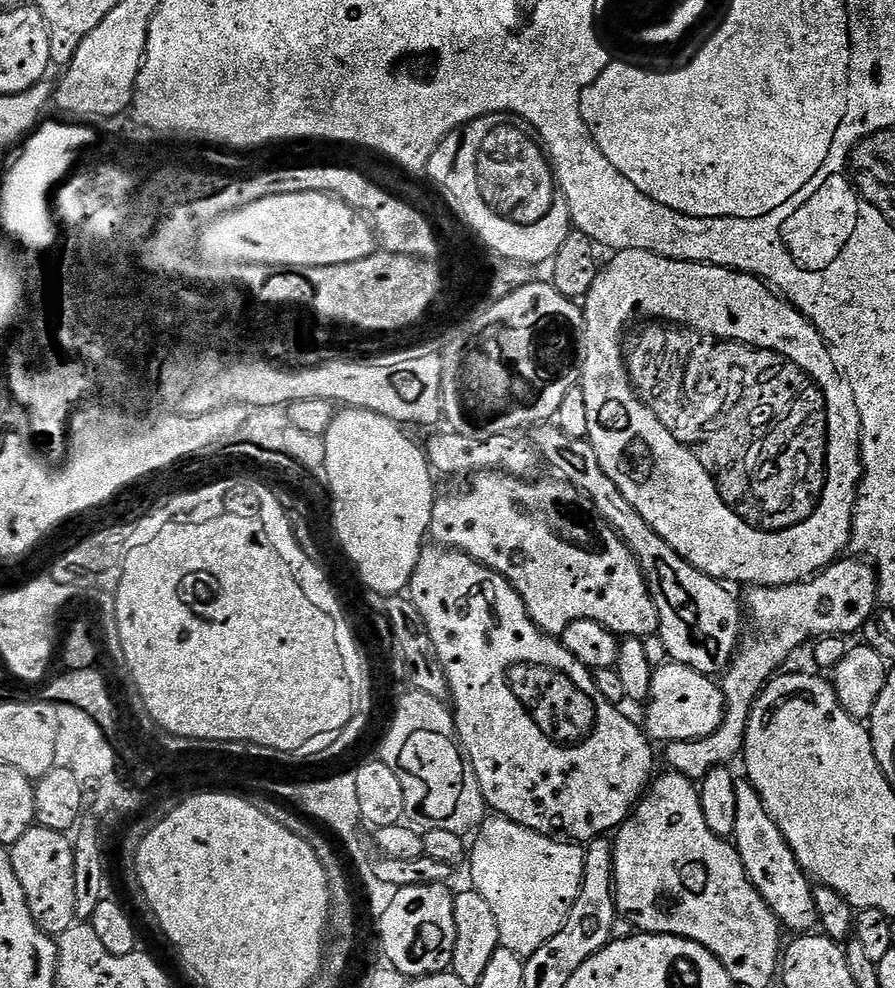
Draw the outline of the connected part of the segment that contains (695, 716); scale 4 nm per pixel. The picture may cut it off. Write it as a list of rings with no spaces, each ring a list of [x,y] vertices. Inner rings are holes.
[[[669,662],[659,665],[652,674],[652,686],[648,691],[648,724],[646,732],[653,741],[675,742],[701,740],[718,726],[724,718],[724,693],[713,677],[702,674],[685,664]]]

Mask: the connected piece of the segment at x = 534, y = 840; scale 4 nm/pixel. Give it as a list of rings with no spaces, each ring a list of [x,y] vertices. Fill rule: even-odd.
[[[489,815],[475,829],[476,841],[470,844],[470,860],[472,856],[472,884],[471,887],[482,898],[486,898],[490,910],[498,922],[500,947],[514,950],[522,958],[532,956],[568,920],[570,906],[578,898],[582,890],[582,870],[584,869],[584,848],[579,843],[569,842],[556,836],[544,836],[541,832],[530,830],[518,822],[505,816]]]

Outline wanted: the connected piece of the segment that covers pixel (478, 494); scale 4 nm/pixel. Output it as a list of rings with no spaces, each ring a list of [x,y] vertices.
[[[506,472],[475,473],[465,488],[436,499],[428,527],[431,539],[436,539],[433,541],[437,545],[464,552],[506,577],[522,598],[530,618],[549,636],[563,637],[566,626],[579,620],[598,622],[620,638],[657,635],[660,615],[644,571],[628,543],[600,517],[586,493],[563,478],[555,479],[529,482],[520,478],[514,482]]]

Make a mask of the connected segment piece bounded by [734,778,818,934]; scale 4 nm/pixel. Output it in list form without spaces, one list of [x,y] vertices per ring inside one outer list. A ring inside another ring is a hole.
[[[747,778],[737,779],[736,793],[738,794],[738,826],[734,843],[736,849],[740,851],[742,866],[750,882],[787,931],[789,928],[792,934],[811,933],[818,924],[812,893],[813,881],[800,869],[799,862],[794,858],[794,850],[790,850],[782,830],[778,830],[758,790],[754,790],[754,786]]]

